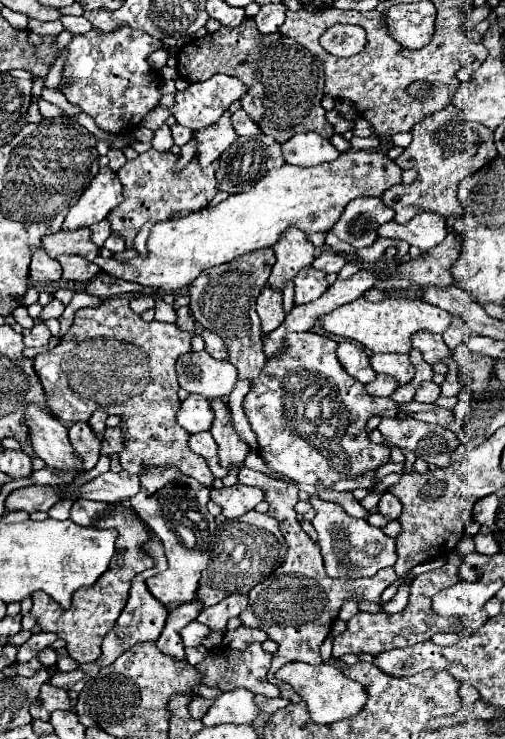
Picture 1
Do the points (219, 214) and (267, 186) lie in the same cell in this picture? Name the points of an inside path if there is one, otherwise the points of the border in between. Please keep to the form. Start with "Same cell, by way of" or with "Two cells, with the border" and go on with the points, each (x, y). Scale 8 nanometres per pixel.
Same cell, by way of (245, 210)

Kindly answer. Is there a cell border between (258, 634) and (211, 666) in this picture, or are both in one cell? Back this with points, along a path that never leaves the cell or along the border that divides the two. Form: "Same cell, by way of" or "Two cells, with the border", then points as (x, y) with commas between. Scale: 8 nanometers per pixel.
Two cells, with the border (222, 644), (224, 644), (226, 647), (239, 650), (244, 650), (246, 647), (249, 647), (252, 643), (255, 642), (262, 644)

